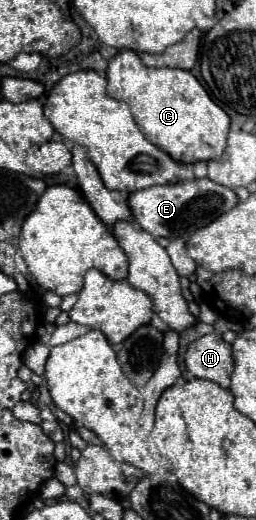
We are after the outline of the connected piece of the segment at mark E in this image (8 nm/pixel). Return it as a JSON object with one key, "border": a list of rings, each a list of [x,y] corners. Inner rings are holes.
{"border":[[[191,179],[175,185],[153,185],[147,189],[133,191],[127,197],[131,219],[147,233],[155,237],[183,237],[189,239],[191,233],[209,225],[219,215],[227,213],[237,203],[235,193],[229,187],[217,185],[211,179]]]}

